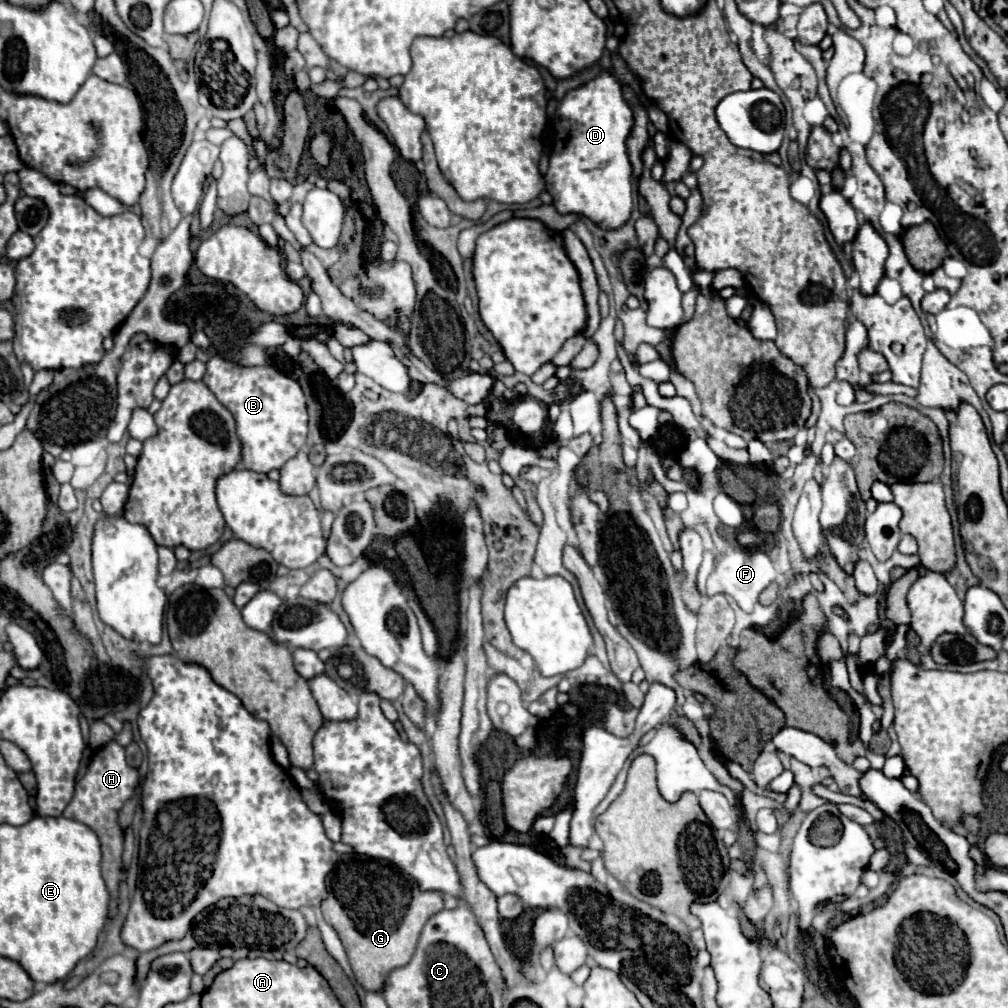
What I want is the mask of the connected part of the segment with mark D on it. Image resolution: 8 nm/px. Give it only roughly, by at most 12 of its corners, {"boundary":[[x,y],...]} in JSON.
{"boundary":[[612,72],[568,90],[546,190],[560,214],[632,214],[630,102]]}

